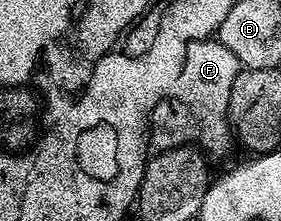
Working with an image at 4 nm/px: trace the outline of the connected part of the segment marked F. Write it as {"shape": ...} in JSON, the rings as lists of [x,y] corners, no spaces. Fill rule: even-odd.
{"shape":[[[219,39],[190,43],[178,79],[152,109],[150,141],[157,150],[175,149],[185,143],[205,154],[224,153],[234,145],[234,130],[228,120],[230,87],[241,71],[240,60]]]}

